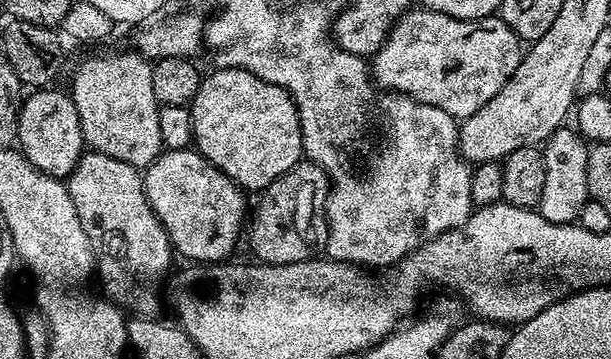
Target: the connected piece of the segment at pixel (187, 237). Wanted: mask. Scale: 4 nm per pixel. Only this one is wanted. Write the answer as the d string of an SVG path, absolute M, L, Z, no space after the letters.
M195 148L191 149L164 149L156 158L153 165L148 166L142 173L146 199L158 215L166 235L172 241L172 248L177 254L189 257L192 261L200 263L224 263L236 249L236 244L241 244L242 234L246 229L246 218L250 213L250 204L246 198L245 190L236 185L214 163L210 163Z

